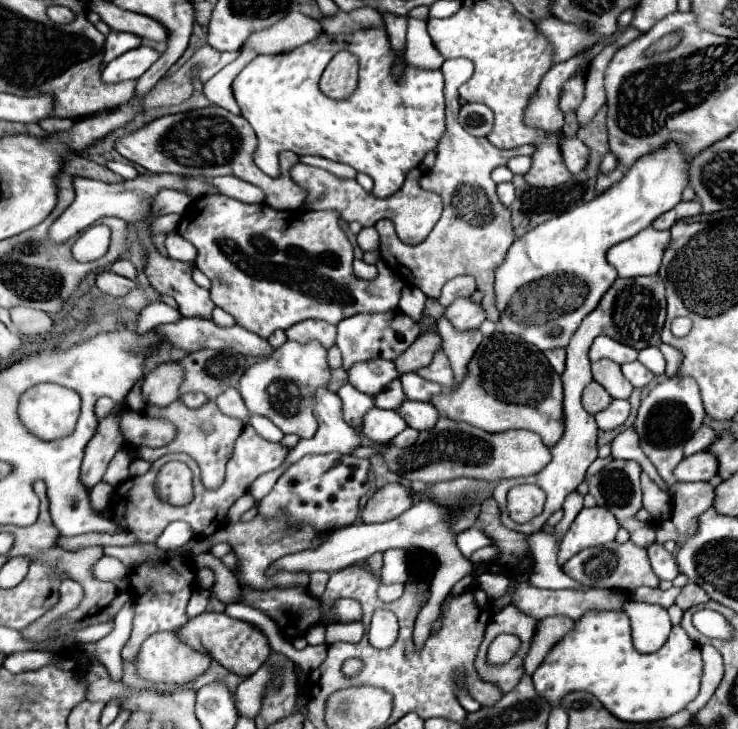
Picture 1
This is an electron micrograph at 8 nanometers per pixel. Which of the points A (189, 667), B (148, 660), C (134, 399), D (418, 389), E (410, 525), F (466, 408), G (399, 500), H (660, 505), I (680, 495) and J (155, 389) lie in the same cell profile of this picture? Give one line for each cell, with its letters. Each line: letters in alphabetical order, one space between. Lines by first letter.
A B
C
D
E
F
G
H
I
J

